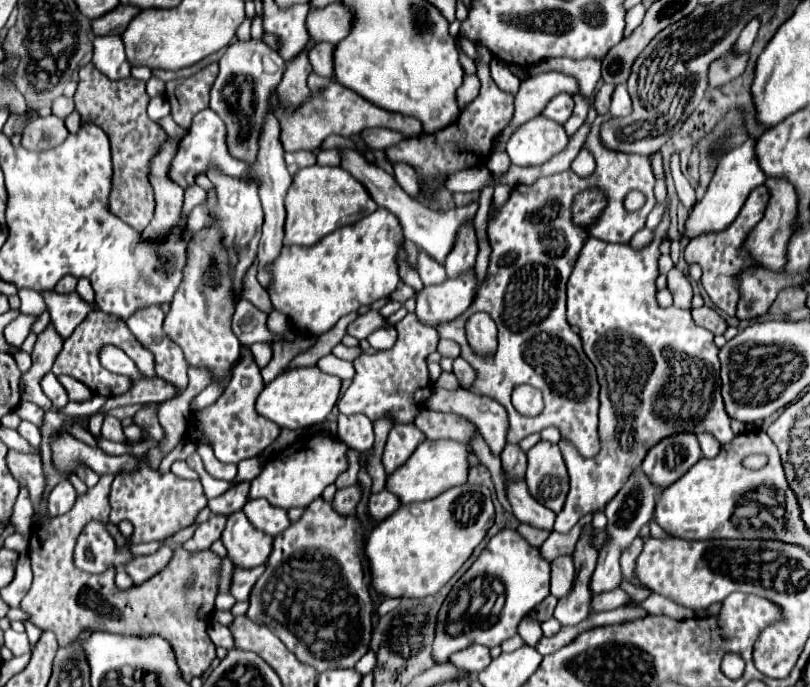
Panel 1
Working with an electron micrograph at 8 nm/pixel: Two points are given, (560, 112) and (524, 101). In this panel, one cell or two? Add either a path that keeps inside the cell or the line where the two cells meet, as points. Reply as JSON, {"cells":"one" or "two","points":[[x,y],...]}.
{"cells":"two","points":[[540,115],[549,103],[549,100],[552,100],[560,93],[567,93],[573,97]]}

